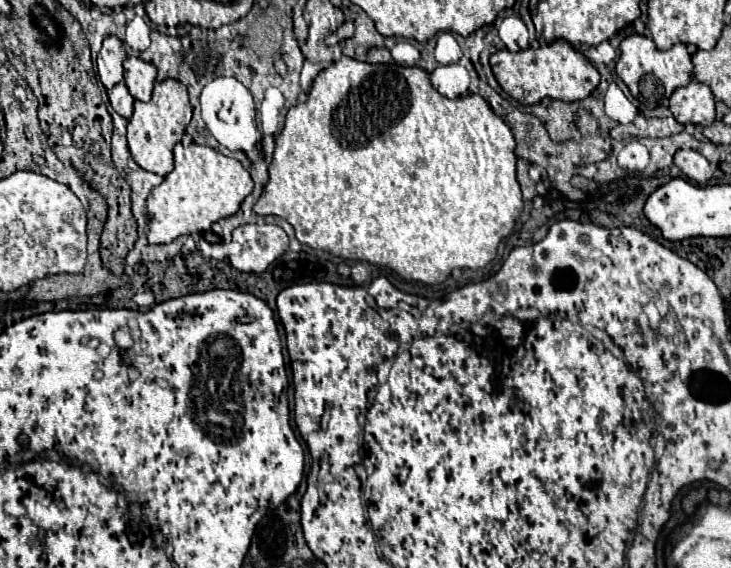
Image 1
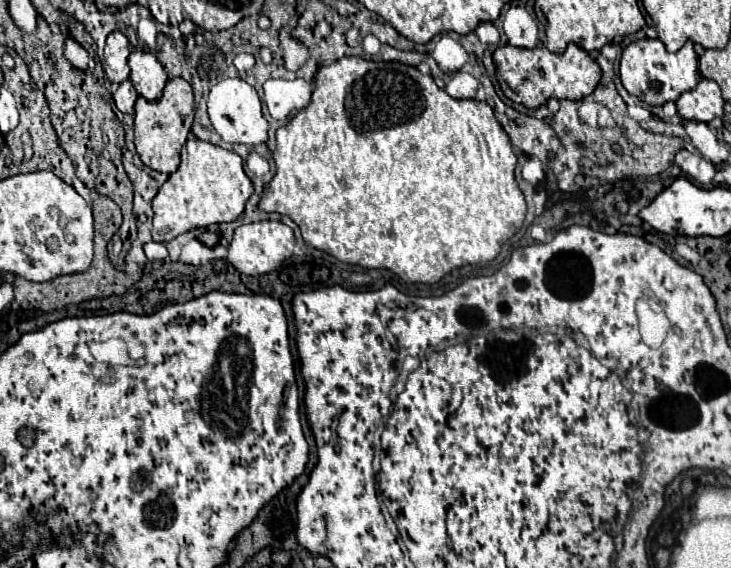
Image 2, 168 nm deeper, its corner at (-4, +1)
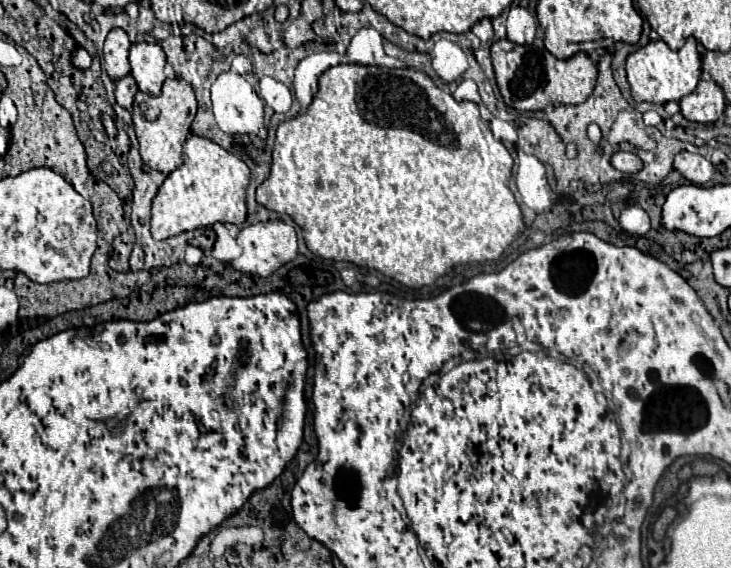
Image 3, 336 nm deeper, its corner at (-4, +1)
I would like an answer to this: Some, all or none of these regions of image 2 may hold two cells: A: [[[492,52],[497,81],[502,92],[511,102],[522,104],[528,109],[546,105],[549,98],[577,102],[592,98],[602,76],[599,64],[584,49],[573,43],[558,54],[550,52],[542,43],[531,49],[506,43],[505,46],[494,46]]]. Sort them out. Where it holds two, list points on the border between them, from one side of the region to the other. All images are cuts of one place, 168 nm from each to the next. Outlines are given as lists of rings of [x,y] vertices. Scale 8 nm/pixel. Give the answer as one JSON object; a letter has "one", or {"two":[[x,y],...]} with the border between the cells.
{"A":"one"}

